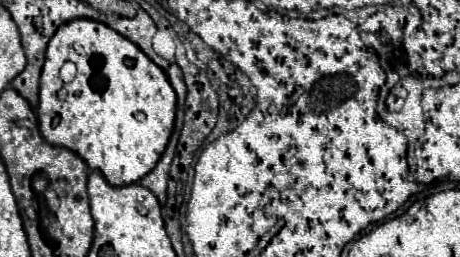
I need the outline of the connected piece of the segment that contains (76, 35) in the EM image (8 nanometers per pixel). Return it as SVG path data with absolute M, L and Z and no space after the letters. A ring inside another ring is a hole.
M72 19L56 29L48 47L42 69L38 123L44 139L52 145L66 147L78 153L92 171L102 173L110 185L138 183L150 173L162 157L176 117L176 93L166 73L154 65L130 39L116 33L108 25L94 19ZM74 61L78 75L72 83L62 83L58 77L60 65Z

